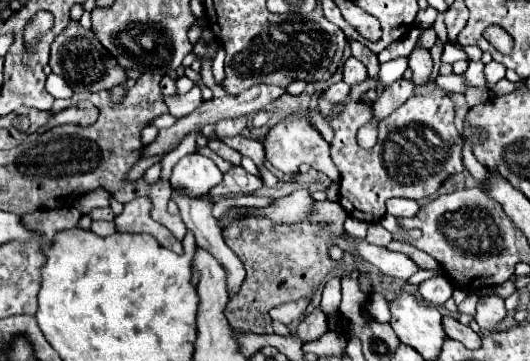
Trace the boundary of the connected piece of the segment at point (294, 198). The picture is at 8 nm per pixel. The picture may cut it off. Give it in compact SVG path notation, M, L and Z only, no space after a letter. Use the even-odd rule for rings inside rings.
M300 187L292 195L278 199L276 205L264 207L264 209L254 209L246 215L264 215L278 223L296 223L296 221L302 221L310 213L312 203L314 201L310 199L310 191Z

